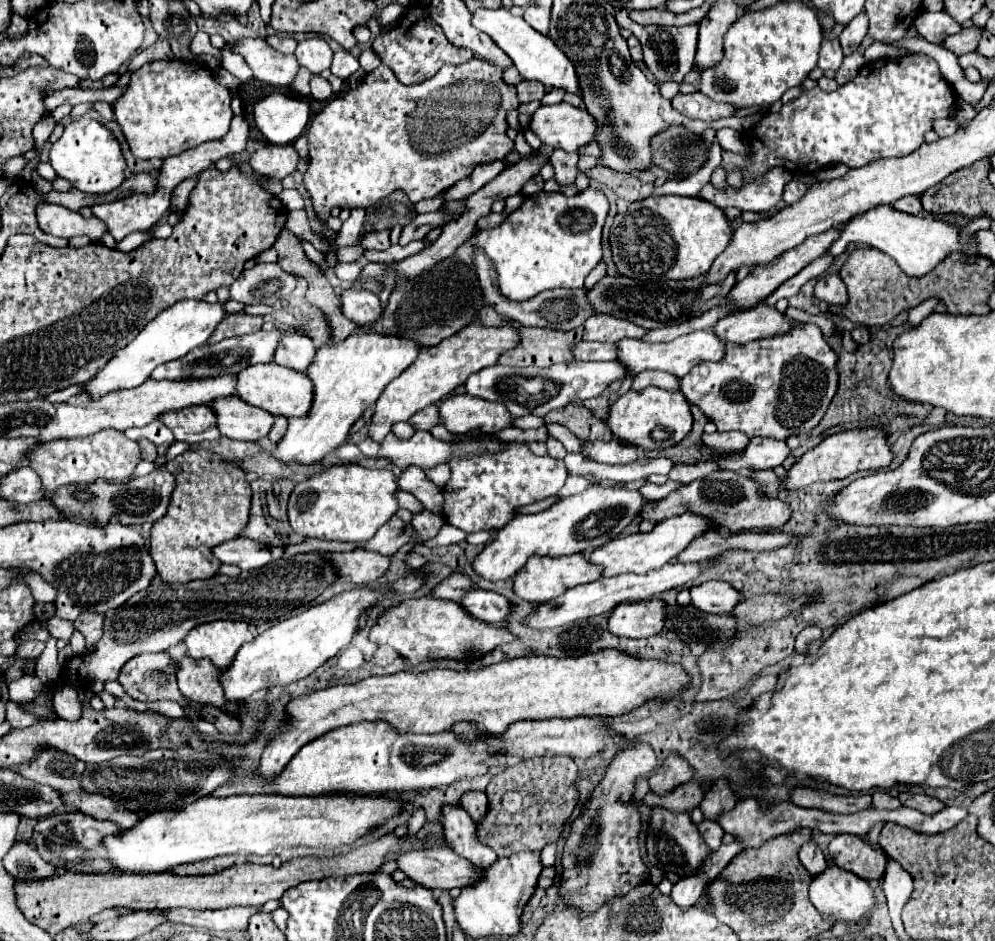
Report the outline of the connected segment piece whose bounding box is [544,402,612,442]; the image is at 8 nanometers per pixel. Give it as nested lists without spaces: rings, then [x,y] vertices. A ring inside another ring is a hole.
[[[578,402],[568,404],[562,410],[554,410],[554,412],[546,414],[544,420],[564,424],[580,440],[604,440],[604,442],[608,442],[612,438],[610,428],[604,422],[600,422],[598,418],[594,418],[594,414]]]

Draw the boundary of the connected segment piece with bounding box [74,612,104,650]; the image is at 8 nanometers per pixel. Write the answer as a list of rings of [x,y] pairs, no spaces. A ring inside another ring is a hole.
[[[86,612],[86,614],[82,614],[82,616],[74,622],[74,626],[86,636],[88,650],[92,650],[94,644],[96,644],[96,640],[102,636],[102,620],[104,620],[102,614]]]

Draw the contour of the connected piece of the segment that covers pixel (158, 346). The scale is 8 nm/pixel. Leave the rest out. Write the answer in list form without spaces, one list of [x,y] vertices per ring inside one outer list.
[[[198,300],[176,302],[174,306],[166,308],[158,318],[154,318],[126,348],[122,348],[122,352],[116,352],[106,364],[106,368],[100,368],[98,376],[94,376],[94,380],[88,380],[82,386],[84,392],[88,396],[106,396],[106,392],[128,390],[128,388],[136,388],[138,384],[144,384],[156,366],[182,358],[190,350],[204,346],[222,318],[224,318],[224,310],[220,302],[214,306]]]

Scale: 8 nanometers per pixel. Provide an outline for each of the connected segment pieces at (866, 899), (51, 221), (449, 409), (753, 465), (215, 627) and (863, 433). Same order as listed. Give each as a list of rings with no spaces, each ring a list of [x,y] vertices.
[[[826,866],[826,872],[820,872],[814,876],[810,884],[810,902],[816,906],[816,910],[824,916],[836,916],[848,922],[856,922],[876,910],[876,900],[870,884],[852,872],[842,872],[838,866]]]
[[[40,204],[38,210],[38,224],[44,232],[60,238],[72,236],[88,236],[92,242],[100,242],[106,234],[106,224],[98,218],[82,218],[78,212],[72,212],[64,206],[56,204]]]
[[[462,394],[450,396],[440,404],[440,424],[452,434],[468,434],[472,430],[496,434],[512,424],[512,416],[502,404]]]
[[[752,438],[742,454],[732,454],[718,458],[720,466],[726,470],[766,470],[782,466],[782,462],[792,454],[784,440]]]
[[[216,620],[202,624],[190,630],[184,638],[190,658],[208,658],[220,670],[226,668],[226,664],[234,660],[234,652],[238,652],[238,648],[250,640],[254,640],[250,626],[236,620]]]
[[[858,428],[858,430],[846,430],[828,436],[822,440],[816,448],[806,452],[788,472],[784,478],[784,488],[802,488],[810,486],[814,482],[826,482],[826,480],[840,480],[848,478],[862,470],[876,470],[876,468],[888,468],[894,460],[894,454],[888,444],[888,432],[884,428]]]

